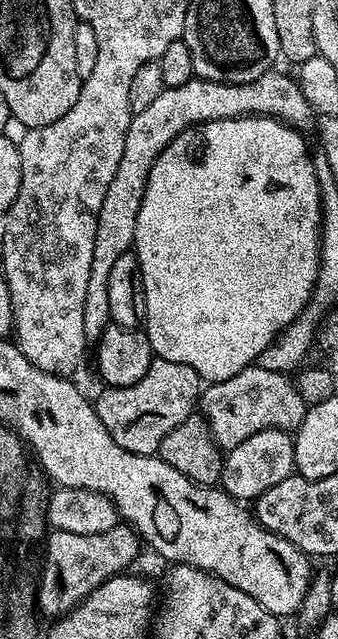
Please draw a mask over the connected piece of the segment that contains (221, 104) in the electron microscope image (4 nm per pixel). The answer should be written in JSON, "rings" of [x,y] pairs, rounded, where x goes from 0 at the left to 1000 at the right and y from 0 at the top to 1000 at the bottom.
{"rings":[[[796,111],[763,117],[740,130],[633,130],[604,127],[598,122],[571,119],[568,125],[538,130],[538,136],[503,136],[467,149],[423,172],[391,178],[391,191],[373,205],[373,225],[361,228],[361,249],[349,255],[349,269],[337,282],[325,285],[311,308],[302,311],[302,330],[290,330],[290,362],[278,362],[278,402],[266,405],[266,437],[254,443],[254,471],[243,474],[243,518],[263,531],[293,531],[325,507],[325,466],[314,449],[325,449],[325,423],[340,408],[358,399],[373,399],[393,388],[396,355],[408,355],[408,324],[420,324],[420,305],[432,299],[432,280],[479,236],[527,218],[527,211],[547,208],[553,202],[583,196],[607,196],[624,189],[657,186],[692,186],[695,183],[814,183],[837,189],[843,196],[891,205],[908,203],[908,196],[929,188],[929,178],[917,161],[905,161],[905,149],[893,149],[885,125],[849,121],[840,114]]]}

